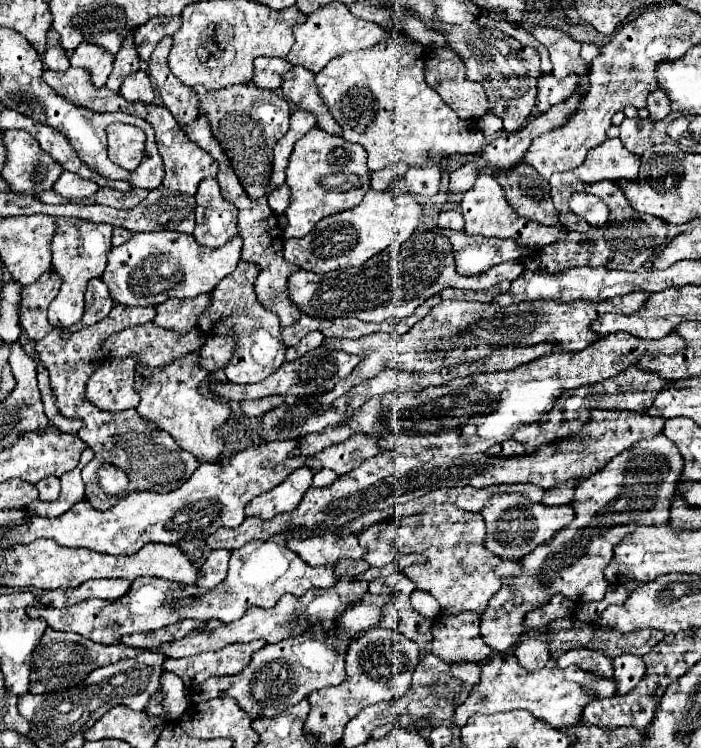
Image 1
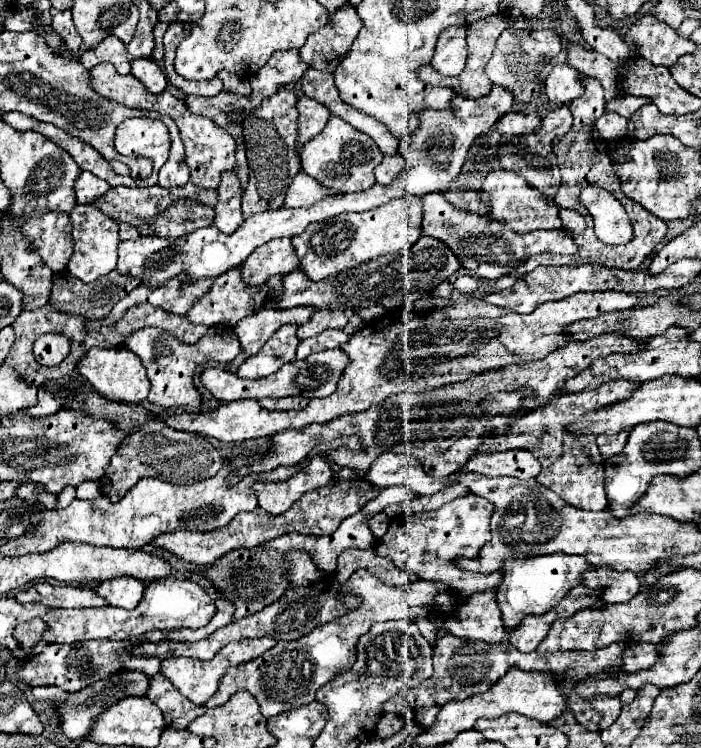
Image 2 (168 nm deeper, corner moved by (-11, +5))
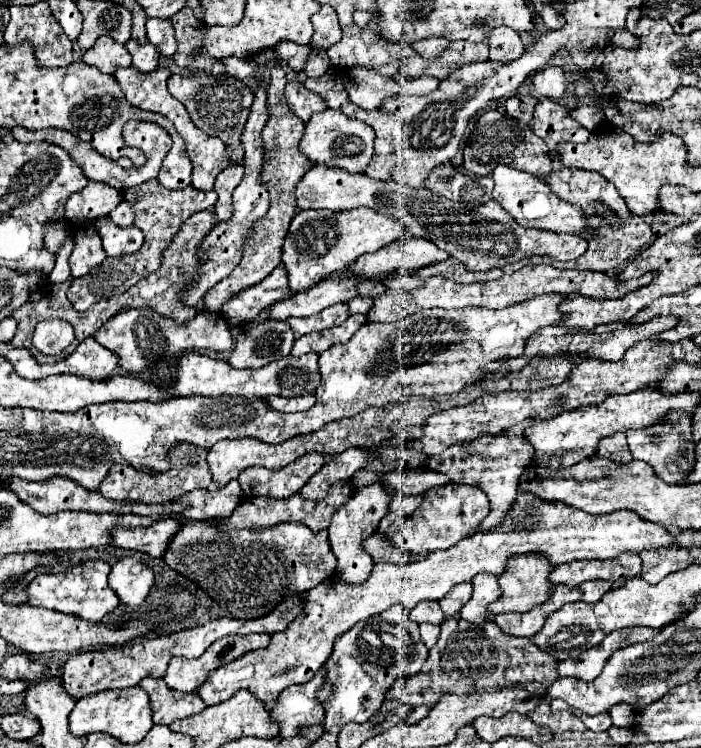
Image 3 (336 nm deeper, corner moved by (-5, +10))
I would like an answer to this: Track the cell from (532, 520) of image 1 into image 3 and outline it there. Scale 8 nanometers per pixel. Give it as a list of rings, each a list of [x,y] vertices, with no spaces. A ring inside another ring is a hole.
[[[518,492],[506,524],[502,524],[502,528],[494,528],[494,532],[466,536],[454,548],[432,552],[426,558],[408,562],[404,566],[374,564],[370,580],[360,586],[342,584],[342,580],[330,576],[306,592],[302,614],[290,622],[286,630],[272,634],[268,648],[252,650],[238,660],[216,668],[196,692],[208,706],[214,706],[226,702],[238,690],[246,688],[264,704],[272,706],[284,688],[308,682],[330,658],[338,634],[348,632],[356,622],[366,620],[396,602],[412,610],[420,600],[442,600],[452,586],[470,582],[480,572],[502,574],[508,558],[514,554],[542,554],[550,564],[556,566],[586,558],[610,560],[620,552],[658,550],[666,546],[672,546],[670,534],[662,526],[634,516],[634,512],[618,510],[612,514],[590,516],[586,512],[578,512],[578,508],[566,508],[564,504],[542,504],[542,500],[534,500],[534,496],[522,496],[522,492]]]

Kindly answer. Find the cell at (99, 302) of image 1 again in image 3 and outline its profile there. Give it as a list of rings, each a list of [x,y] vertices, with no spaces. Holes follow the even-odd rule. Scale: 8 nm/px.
[[[156,178],[148,180],[146,184],[140,184],[138,188],[128,188],[122,192],[124,200],[132,204],[136,220],[134,226],[138,226],[146,240],[144,246],[128,256],[120,256],[120,258],[106,258],[102,264],[98,264],[90,274],[82,276],[82,278],[74,278],[70,292],[68,292],[68,300],[72,302],[72,306],[76,308],[76,312],[84,312],[88,310],[92,304],[96,304],[98,300],[112,296],[112,294],[122,294],[124,290],[128,290],[130,286],[134,286],[138,280],[142,280],[144,276],[156,272],[162,264],[162,252],[170,246],[172,238],[180,232],[180,226],[196,212],[202,210],[212,210],[218,196],[214,192],[204,192],[204,190],[196,190],[194,186],[188,186],[184,190],[170,190],[164,188]]]

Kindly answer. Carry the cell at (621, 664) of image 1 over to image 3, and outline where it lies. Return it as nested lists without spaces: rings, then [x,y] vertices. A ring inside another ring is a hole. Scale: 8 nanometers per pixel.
[[[616,704],[610,710],[610,718],[612,718],[612,724],[618,726],[618,728],[632,728],[634,710],[632,708],[626,708],[626,704]]]

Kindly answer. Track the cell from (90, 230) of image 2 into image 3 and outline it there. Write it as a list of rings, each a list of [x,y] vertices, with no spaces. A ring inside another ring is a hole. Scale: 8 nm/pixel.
[[[82,224],[76,230],[74,250],[70,254],[70,270],[72,278],[86,276],[94,266],[102,264],[106,258],[106,252],[102,250],[102,240],[94,228],[94,224]]]

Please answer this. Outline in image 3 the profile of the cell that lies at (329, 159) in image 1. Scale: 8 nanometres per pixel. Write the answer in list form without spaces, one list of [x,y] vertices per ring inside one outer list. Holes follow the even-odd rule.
[[[324,110],[314,114],[308,124],[304,138],[300,142],[300,150],[314,162],[314,164],[330,164],[334,168],[342,168],[352,174],[360,174],[366,170],[370,158],[374,156],[374,130],[364,124],[362,120],[352,120],[350,116],[338,110]]]

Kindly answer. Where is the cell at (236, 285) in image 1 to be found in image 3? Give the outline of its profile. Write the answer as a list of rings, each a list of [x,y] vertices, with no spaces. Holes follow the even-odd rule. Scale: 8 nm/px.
[[[250,322],[242,328],[228,362],[234,368],[262,368],[282,356],[288,356],[292,344],[294,332],[288,322]]]

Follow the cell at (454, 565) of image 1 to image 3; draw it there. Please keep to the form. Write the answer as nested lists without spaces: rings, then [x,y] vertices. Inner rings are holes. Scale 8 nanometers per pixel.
[[[444,484],[424,492],[422,504],[412,516],[404,518],[404,528],[392,538],[400,548],[410,550],[414,556],[428,556],[436,550],[446,550],[454,546],[460,538],[466,538],[474,528],[488,516],[490,502],[488,496],[478,486],[468,484]]]

